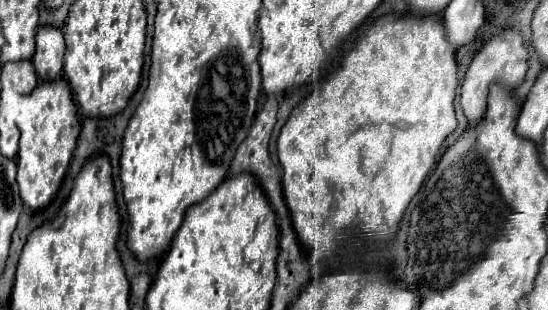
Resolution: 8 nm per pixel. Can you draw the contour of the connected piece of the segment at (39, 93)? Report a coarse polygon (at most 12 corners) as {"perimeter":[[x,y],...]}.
{"perimeter":[[46,81],[16,119],[18,185],[46,209],[80,135],[66,81]]}

